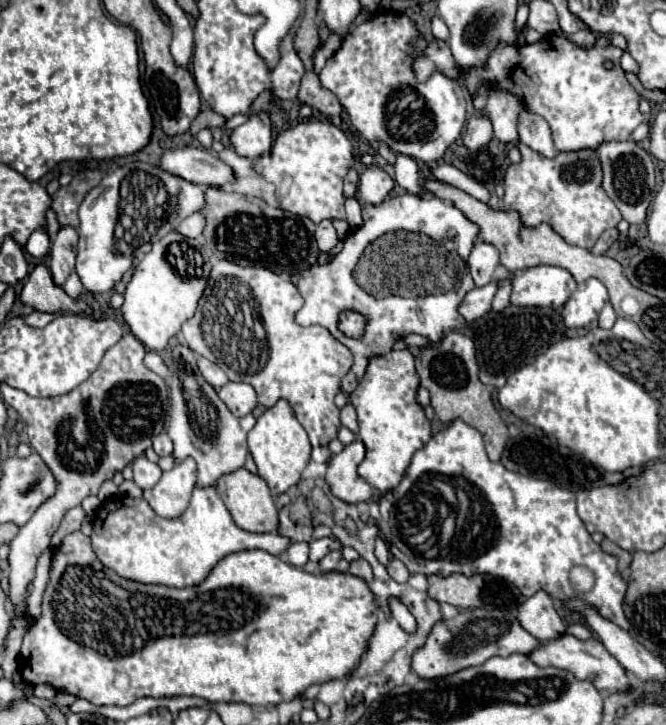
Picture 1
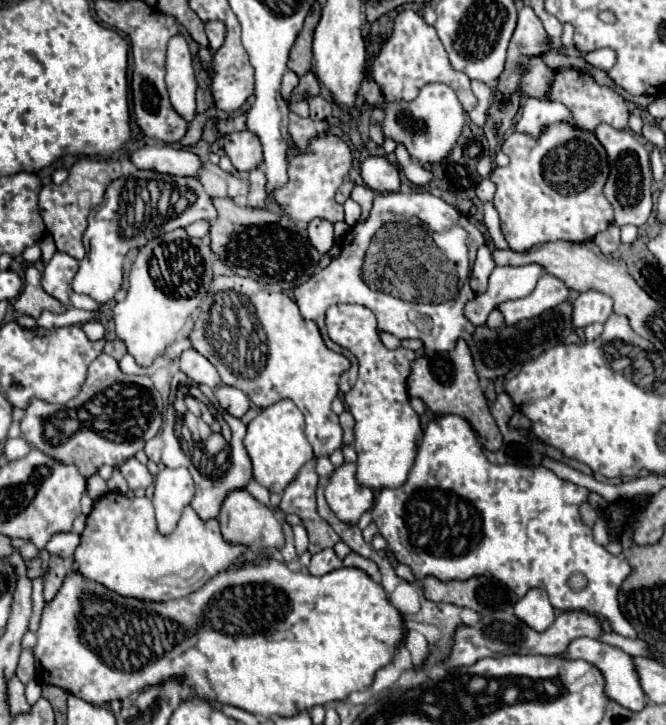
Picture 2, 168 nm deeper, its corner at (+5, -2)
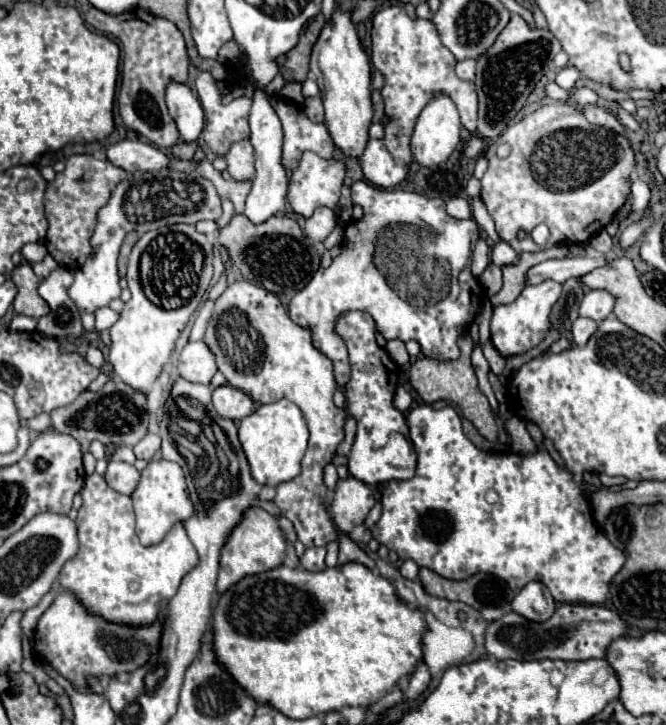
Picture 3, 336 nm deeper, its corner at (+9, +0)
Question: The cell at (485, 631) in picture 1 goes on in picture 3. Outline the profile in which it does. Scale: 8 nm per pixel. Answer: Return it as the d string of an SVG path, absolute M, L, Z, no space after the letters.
M560 604L558 610L544 622L532 622L516 612L494 620L486 630L486 650L498 660L588 660L588 658L606 658L608 646L616 638L628 636L628 624L606 606L590 604Z

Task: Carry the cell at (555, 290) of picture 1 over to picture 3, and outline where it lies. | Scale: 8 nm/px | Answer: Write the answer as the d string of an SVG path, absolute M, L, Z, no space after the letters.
M544 280L536 286L528 286L524 284L520 296L506 306L498 306L494 308L494 316L490 322L490 340L494 344L494 348L504 356L514 356L514 354L522 354L534 346L538 346L550 332L550 312L552 306L556 304L556 300L560 298L562 286L554 280Z

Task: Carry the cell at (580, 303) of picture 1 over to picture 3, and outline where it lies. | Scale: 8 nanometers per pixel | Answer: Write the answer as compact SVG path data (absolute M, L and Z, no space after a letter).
M588 290L582 304L580 304L580 316L592 318L598 324L608 318L614 310L614 296L606 290Z

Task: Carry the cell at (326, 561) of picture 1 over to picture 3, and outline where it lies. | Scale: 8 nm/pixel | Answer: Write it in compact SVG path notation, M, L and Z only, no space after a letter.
M306 548L306 552L300 558L300 564L302 564L302 568L306 568L310 572L320 572L326 568L324 556L326 556L326 548Z

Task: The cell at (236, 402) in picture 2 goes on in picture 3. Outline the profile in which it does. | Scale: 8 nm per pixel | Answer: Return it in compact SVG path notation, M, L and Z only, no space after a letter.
M228 384L212 392L212 404L222 418L230 418L230 420L242 420L254 412L252 398Z

